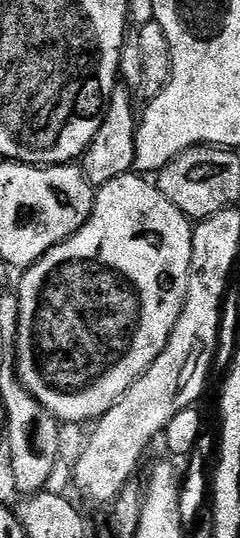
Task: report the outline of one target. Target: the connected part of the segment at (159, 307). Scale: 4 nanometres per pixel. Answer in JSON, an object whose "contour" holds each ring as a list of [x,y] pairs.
{"contour":[[[129,174],[122,178],[114,178],[114,182],[106,182],[99,185],[98,191],[94,196],[92,206],[92,217],[87,220],[79,230],[70,238],[66,238],[58,246],[54,246],[42,258],[38,258],[36,264],[23,269],[18,288],[18,336],[16,344],[16,366],[20,381],[54,414],[54,418],[68,424],[84,424],[95,422],[114,406],[138,382],[140,376],[144,376],[155,359],[165,350],[166,344],[170,341],[171,332],[178,322],[179,315],[182,314],[183,304],[187,300],[188,276],[191,274],[191,246],[192,234],[194,229],[193,221],[174,206],[160,192],[151,179],[145,178],[140,174]]]}

